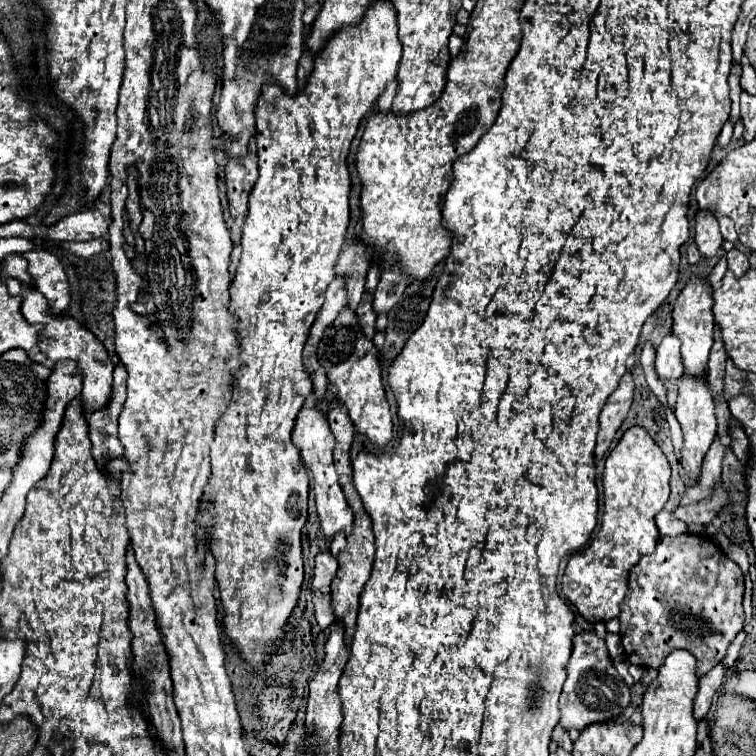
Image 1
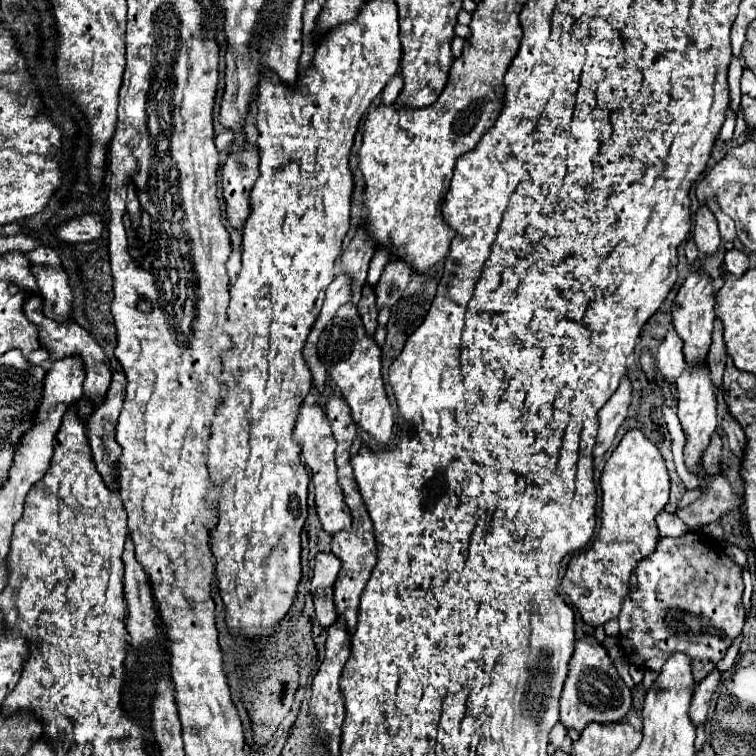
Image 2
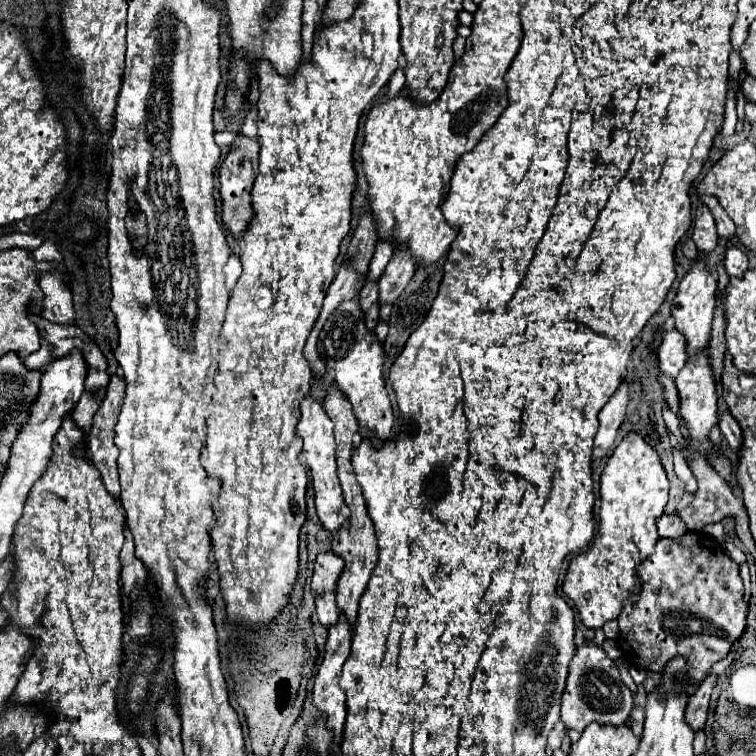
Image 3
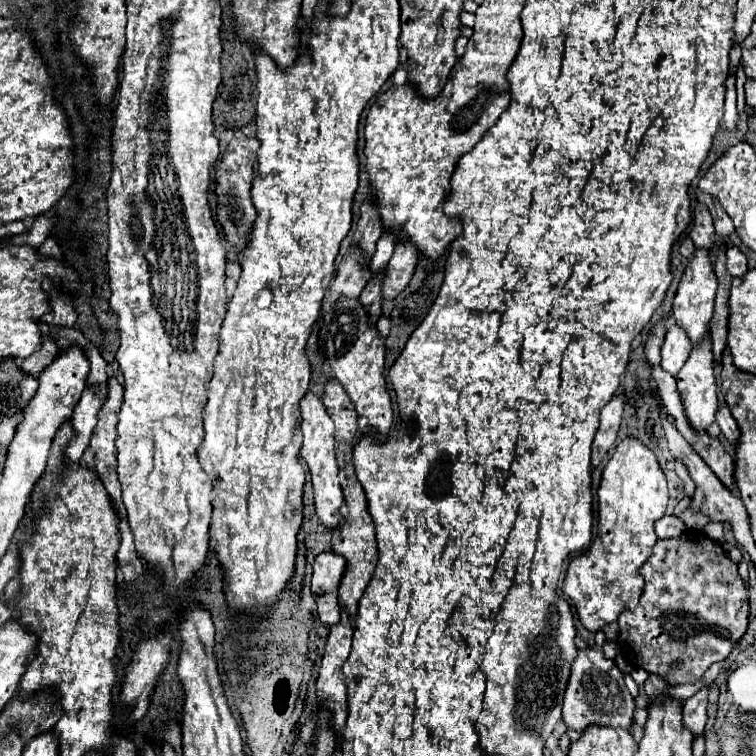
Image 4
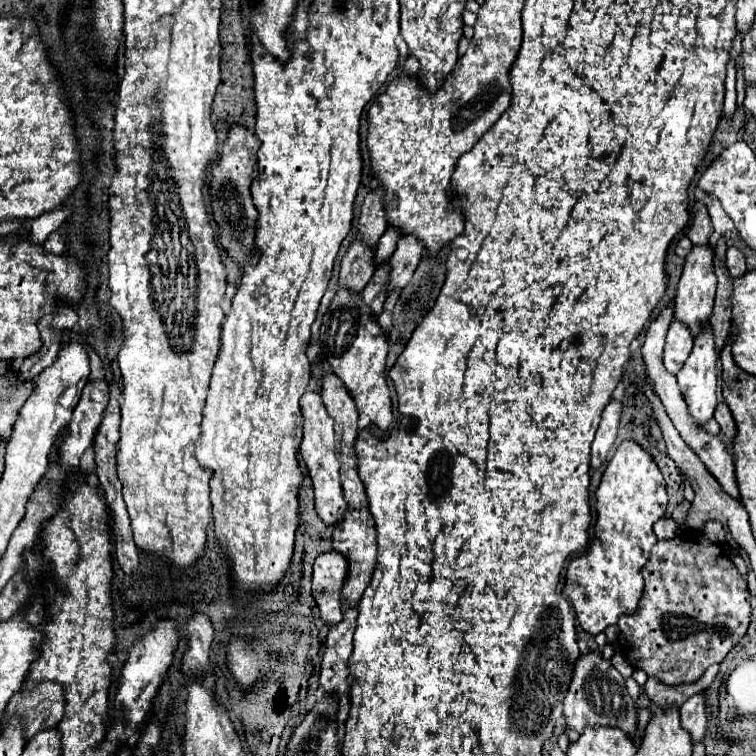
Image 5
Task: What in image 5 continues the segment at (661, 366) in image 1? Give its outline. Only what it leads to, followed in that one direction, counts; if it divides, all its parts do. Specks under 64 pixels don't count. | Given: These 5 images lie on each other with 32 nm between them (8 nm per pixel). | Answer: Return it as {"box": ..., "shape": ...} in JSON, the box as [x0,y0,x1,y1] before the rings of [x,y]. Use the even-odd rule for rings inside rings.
{"box":[664,320,694,374],"shape":[[[672,320],[668,336],[666,336],[666,346],[664,346],[664,368],[676,374],[684,366],[692,350],[692,344],[694,340],[690,332],[686,332],[686,326],[678,324],[678,320]]]}

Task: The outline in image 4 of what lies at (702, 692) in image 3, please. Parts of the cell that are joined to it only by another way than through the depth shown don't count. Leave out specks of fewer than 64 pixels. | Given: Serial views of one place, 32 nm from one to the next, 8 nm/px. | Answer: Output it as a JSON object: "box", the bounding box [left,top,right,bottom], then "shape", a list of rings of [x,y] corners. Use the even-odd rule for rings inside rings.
{"box":[684,684,710,736],"shape":[[[710,684],[702,686],[692,698],[684,702],[684,724],[694,732],[694,736],[700,736],[704,732],[708,696],[710,696]]]}

